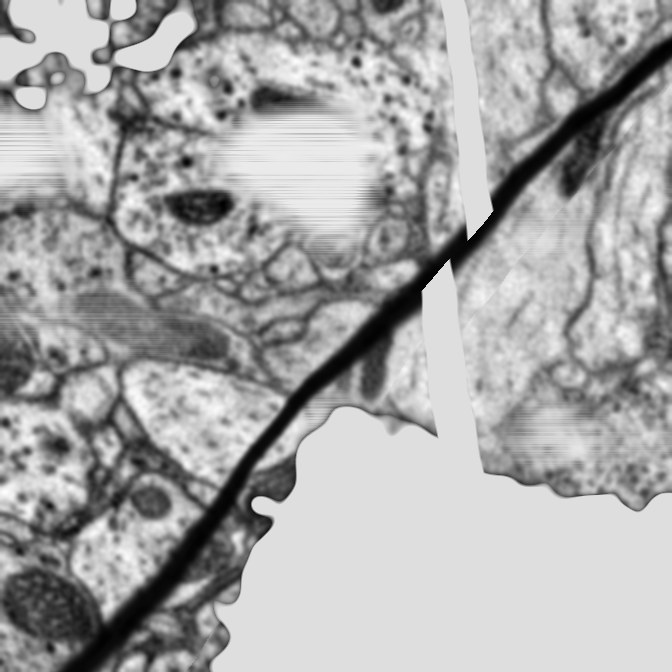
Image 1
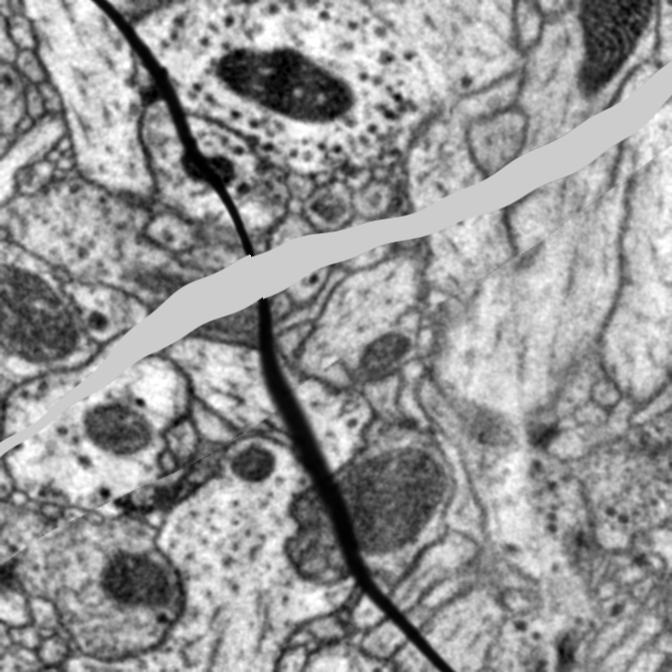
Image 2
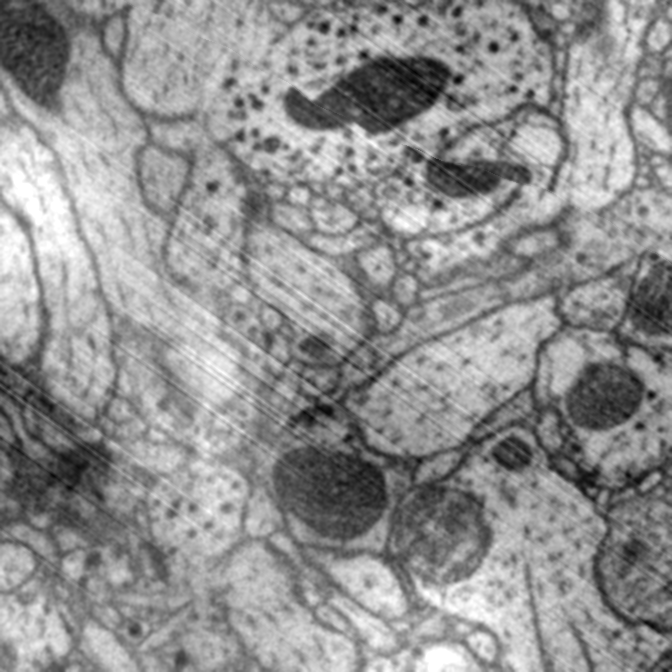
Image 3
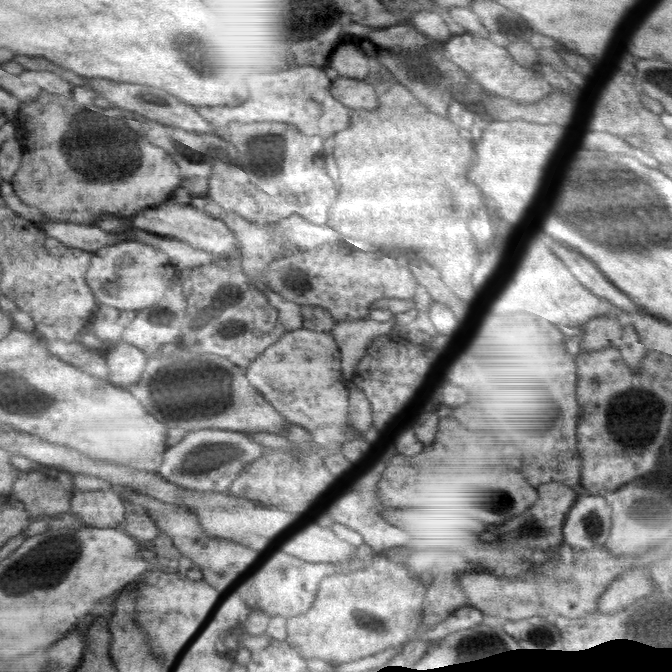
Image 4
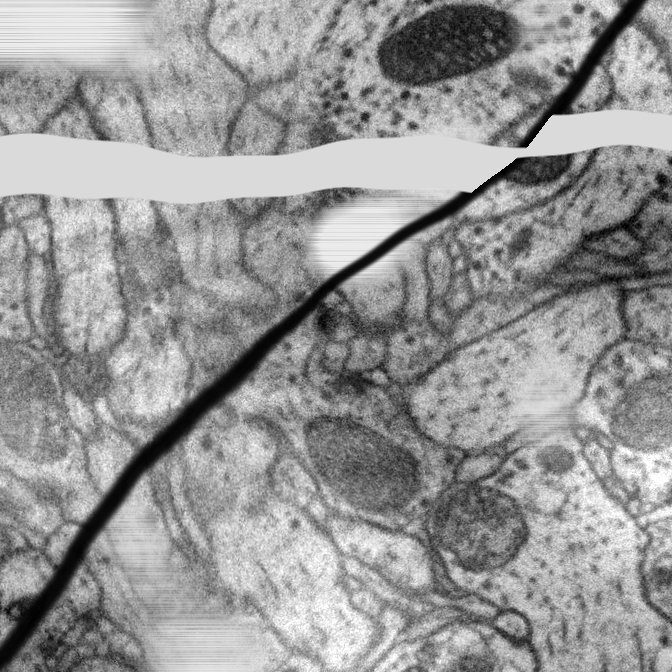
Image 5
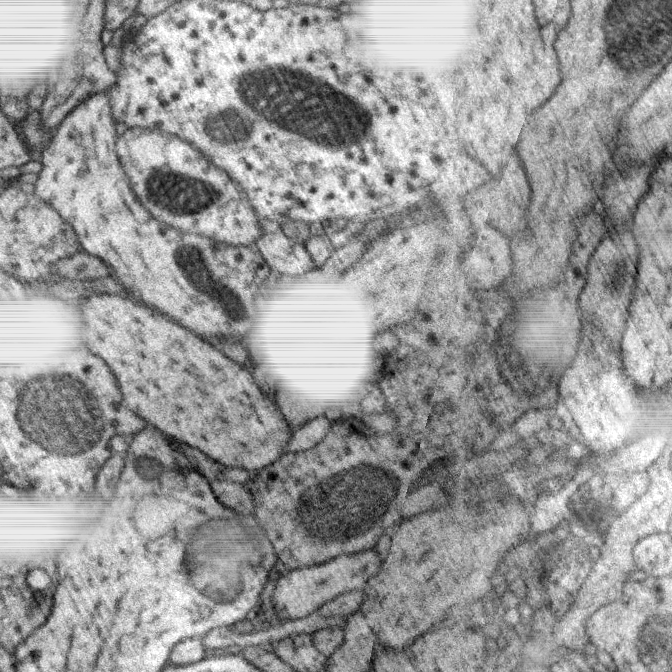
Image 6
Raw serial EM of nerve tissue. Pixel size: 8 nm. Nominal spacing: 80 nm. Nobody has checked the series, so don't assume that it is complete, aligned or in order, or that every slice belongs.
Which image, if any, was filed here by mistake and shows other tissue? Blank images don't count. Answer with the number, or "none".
4

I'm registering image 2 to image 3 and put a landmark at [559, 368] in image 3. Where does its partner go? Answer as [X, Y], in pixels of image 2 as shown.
[168, 395]

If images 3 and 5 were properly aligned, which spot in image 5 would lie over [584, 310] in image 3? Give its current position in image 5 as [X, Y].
[641, 320]

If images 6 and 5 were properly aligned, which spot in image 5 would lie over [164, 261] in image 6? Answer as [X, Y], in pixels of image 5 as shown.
[550, 232]

